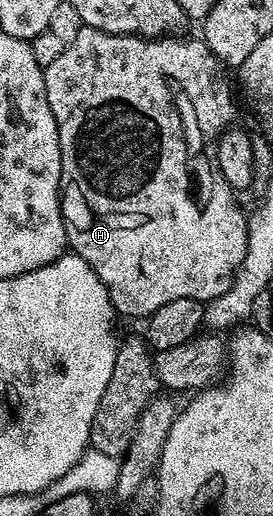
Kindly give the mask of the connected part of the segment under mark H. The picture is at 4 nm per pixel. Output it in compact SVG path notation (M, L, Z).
M81 26L78 29L78 37L74 37L74 41L69 48L65 50L55 61L50 61L50 65L44 68L44 80L46 81L46 101L50 101L50 113L54 113L54 121L58 125L58 145L60 146L60 156L62 157L62 169L60 170L60 212L64 218L64 228L68 234L68 246L75 254L80 255L90 265L90 269L94 269L94 273L98 273L98 277L102 281L102 285L106 285L106 293L110 293L110 301L112 308L116 310L117 316L124 317L129 315L132 319L143 320L145 317L152 315L158 309L162 309L162 305L166 305L169 301L178 301L178 297L186 297L187 299L196 299L200 303L207 305L211 299L216 299L220 295L225 295L230 289L232 278L235 277L238 268L243 267L244 258L246 257L246 245L248 244L248 221L249 216L244 215L244 211L240 208L237 192L226 181L226 177L222 177L222 173L218 169L218 140L223 131L233 126L234 119L232 114L235 113L236 107L232 104L232 87L234 91L234 83L228 80L229 72L218 57L214 57L214 53L210 53L210 49L204 44L203 38L196 39L176 39L180 37L157 37L155 39L145 39L143 35L115 35L114 33L106 33L102 29L94 29L93 27Z

